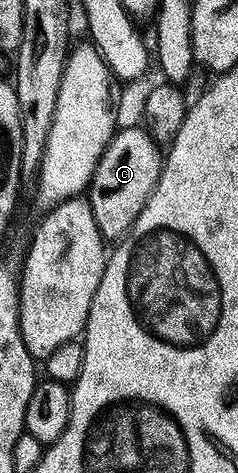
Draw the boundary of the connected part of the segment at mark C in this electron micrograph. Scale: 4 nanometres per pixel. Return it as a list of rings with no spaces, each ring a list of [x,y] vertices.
[[[144,127],[117,130],[102,152],[93,180],[87,189],[87,199],[95,222],[106,241],[117,242],[129,233],[129,227],[139,218],[143,206],[151,198],[161,177],[163,148]]]

